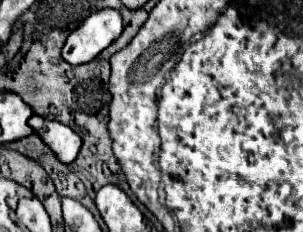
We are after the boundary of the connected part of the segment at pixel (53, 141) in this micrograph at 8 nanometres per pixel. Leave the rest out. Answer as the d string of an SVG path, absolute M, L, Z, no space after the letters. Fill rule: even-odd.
M34 114L28 124L34 128L34 132L40 134L40 138L52 148L52 152L58 156L60 162L70 164L76 160L80 148L82 148L82 138L66 124L58 120L50 120L44 116Z

